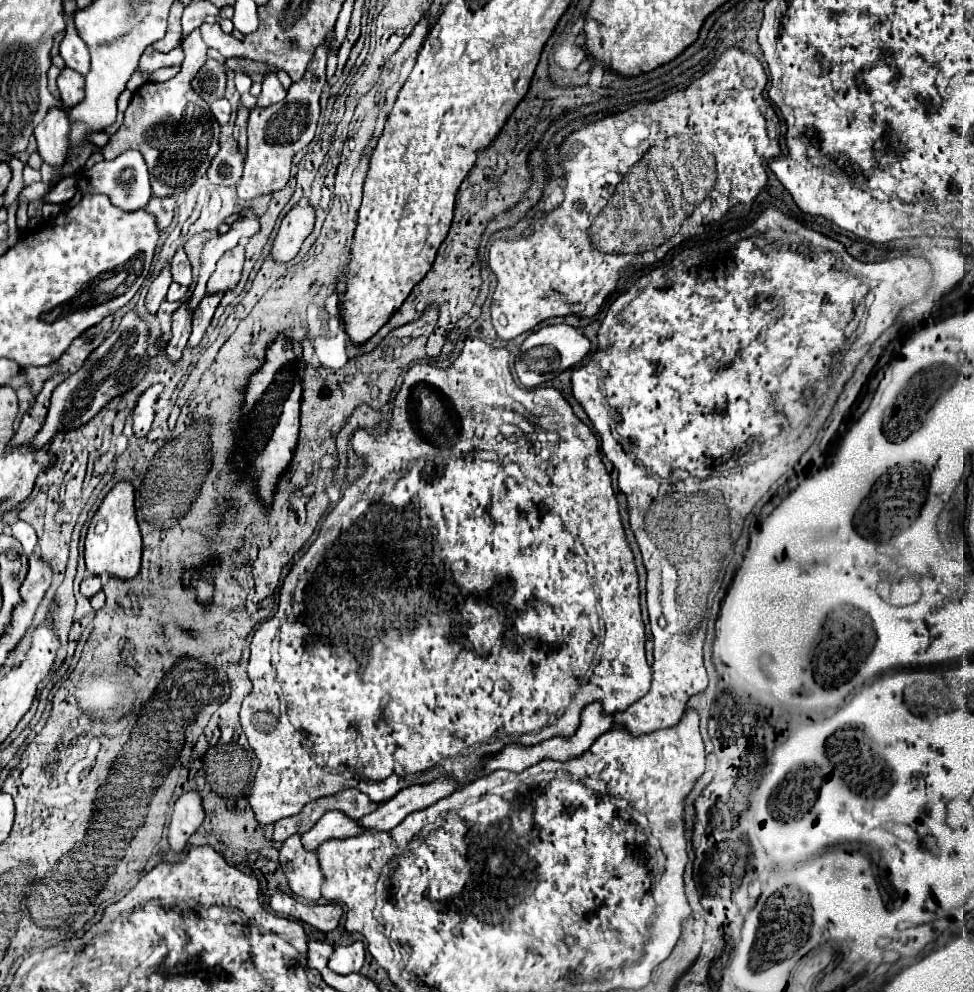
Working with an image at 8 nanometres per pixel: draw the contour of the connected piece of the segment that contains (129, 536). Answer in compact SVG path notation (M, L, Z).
M118 482L96 510L88 534L86 534L86 568L92 576L114 576L120 580L132 580L140 572L142 560L142 534L134 514L134 488L128 482Z

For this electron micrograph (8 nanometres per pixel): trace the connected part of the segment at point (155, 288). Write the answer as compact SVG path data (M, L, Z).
M167 264L166 268L160 272L160 276L150 284L150 290L148 290L148 296L146 296L146 302L144 302L144 306L150 314L156 314L160 304L166 300L166 292L168 292L168 288L172 283L170 269L170 264Z

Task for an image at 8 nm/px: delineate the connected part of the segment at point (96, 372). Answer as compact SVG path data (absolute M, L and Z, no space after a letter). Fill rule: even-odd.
M128 312L118 330L114 330L82 364L82 368L74 374L70 374L54 392L52 392L52 402L48 410L48 418L42 426L42 430L36 434L32 444L46 446L56 430L64 428L78 428L80 424L86 424L112 396L124 394L128 388L136 386L142 376L146 374L150 366L150 358L146 356L146 336L148 336L148 326L136 316L136 312Z

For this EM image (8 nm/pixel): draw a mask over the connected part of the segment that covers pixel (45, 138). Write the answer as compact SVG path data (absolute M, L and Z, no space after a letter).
M50 108L46 118L36 124L34 136L38 142L38 152L50 166L64 164L64 154L68 148L68 114L64 108Z

